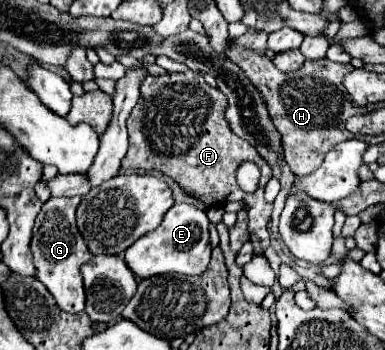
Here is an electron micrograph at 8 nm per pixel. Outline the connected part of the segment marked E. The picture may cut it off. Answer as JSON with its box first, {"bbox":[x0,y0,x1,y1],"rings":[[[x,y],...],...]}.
{"bbox":[124,203,210,277],"rings":[[[178,203],[168,209],[162,223],[152,231],[140,237],[132,249],[124,253],[128,267],[138,277],[152,277],[164,273],[180,273],[180,275],[200,275],[210,263],[210,241],[208,241],[208,217],[206,211],[192,203]]]}

